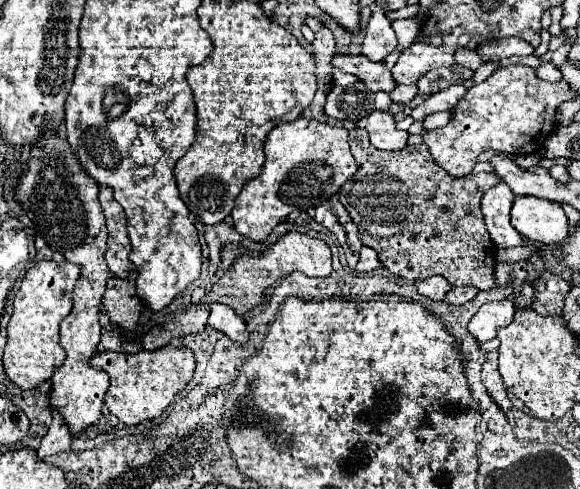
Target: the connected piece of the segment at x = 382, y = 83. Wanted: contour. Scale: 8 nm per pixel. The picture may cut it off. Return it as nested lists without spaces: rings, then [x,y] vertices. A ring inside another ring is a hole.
[[[333,54],[333,60],[331,60],[333,66],[345,70],[345,72],[355,72],[371,92],[387,92],[391,94],[393,88],[397,86],[397,82],[393,80],[393,74],[391,70],[383,64],[383,62],[371,62],[367,56],[363,54],[357,54],[357,56],[351,56],[351,54]]]

